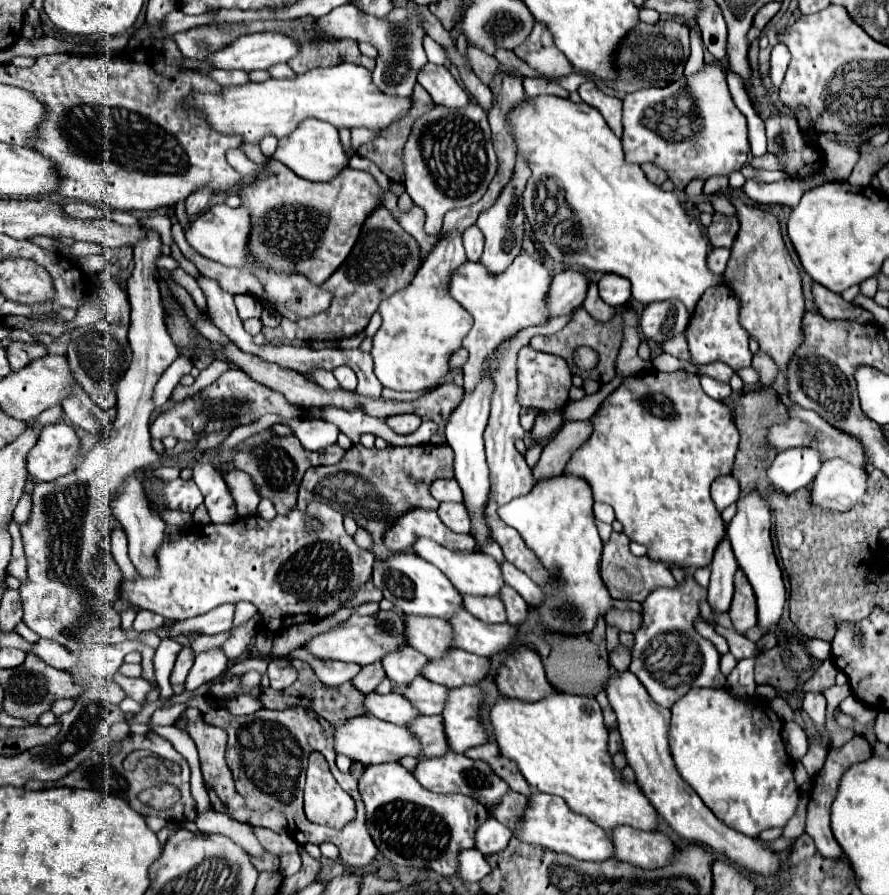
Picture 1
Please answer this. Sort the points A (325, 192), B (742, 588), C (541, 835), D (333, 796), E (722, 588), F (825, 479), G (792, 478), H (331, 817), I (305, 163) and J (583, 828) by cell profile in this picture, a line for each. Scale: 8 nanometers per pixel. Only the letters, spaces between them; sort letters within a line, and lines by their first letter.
A
B
C J
D H
E
F
G
I

